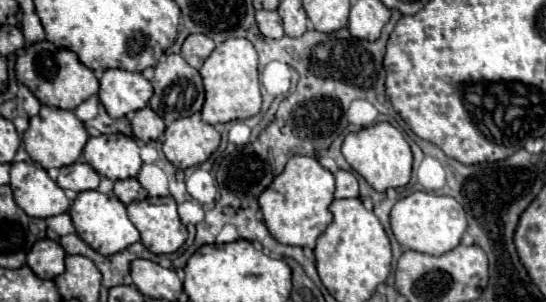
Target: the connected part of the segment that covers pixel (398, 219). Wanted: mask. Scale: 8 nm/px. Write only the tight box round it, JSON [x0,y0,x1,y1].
[390,191,468,255]

